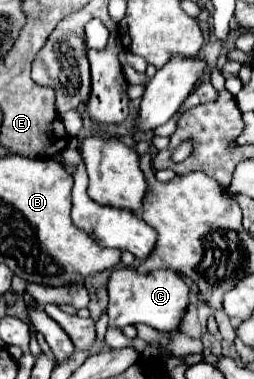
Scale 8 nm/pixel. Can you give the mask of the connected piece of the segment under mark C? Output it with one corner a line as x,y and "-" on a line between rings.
117,267
111,269
109,281
107,281
107,293
109,293
109,327
123,329
131,323
145,323
149,327
155,327
159,331
173,331
179,327
183,315
189,307
189,287
179,277
179,273
171,269
155,269
149,273
139,273
133,267

